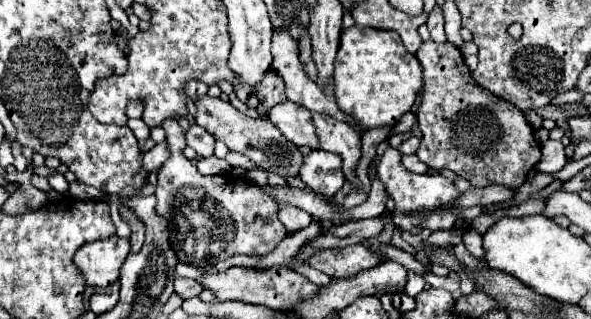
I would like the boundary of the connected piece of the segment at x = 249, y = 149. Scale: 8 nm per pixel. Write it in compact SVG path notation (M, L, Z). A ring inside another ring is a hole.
M209 95L205 97L199 97L195 101L195 107L197 107L197 117L195 117L195 123L201 125L203 129L207 129L215 139L221 139L229 151L237 151L237 153L243 153L245 157L249 157L259 169L263 171L271 171L271 173L277 173L277 175L283 175L283 177L297 177L293 175L301 163L275 163L271 157L277 157L281 155L279 153L279 145L283 145L287 139L283 137L283 133L267 119L267 117L247 117L243 113L239 113L231 103L225 103L221 99L213 99ZM271 147L271 149L269 149ZM277 149L277 151L275 151Z

